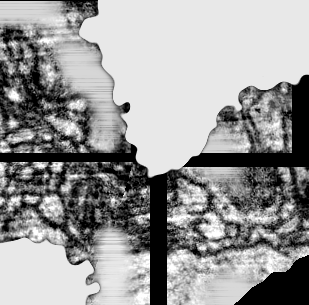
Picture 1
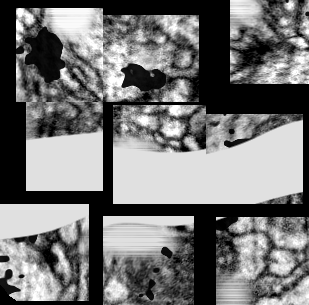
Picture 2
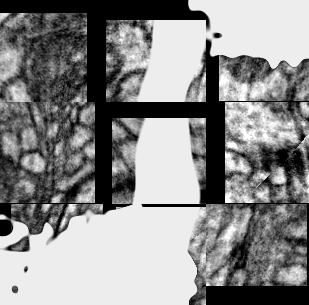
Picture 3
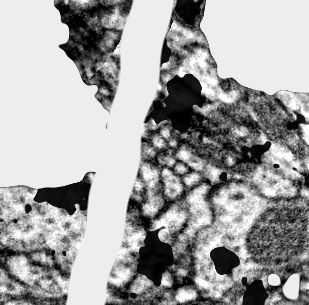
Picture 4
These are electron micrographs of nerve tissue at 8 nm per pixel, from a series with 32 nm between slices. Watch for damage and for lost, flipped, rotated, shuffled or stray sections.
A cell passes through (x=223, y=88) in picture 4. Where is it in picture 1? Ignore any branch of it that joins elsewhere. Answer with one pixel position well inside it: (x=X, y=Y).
(x=29, y=228)

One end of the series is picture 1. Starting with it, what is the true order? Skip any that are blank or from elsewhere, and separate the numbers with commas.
1, 2, 3, 4

